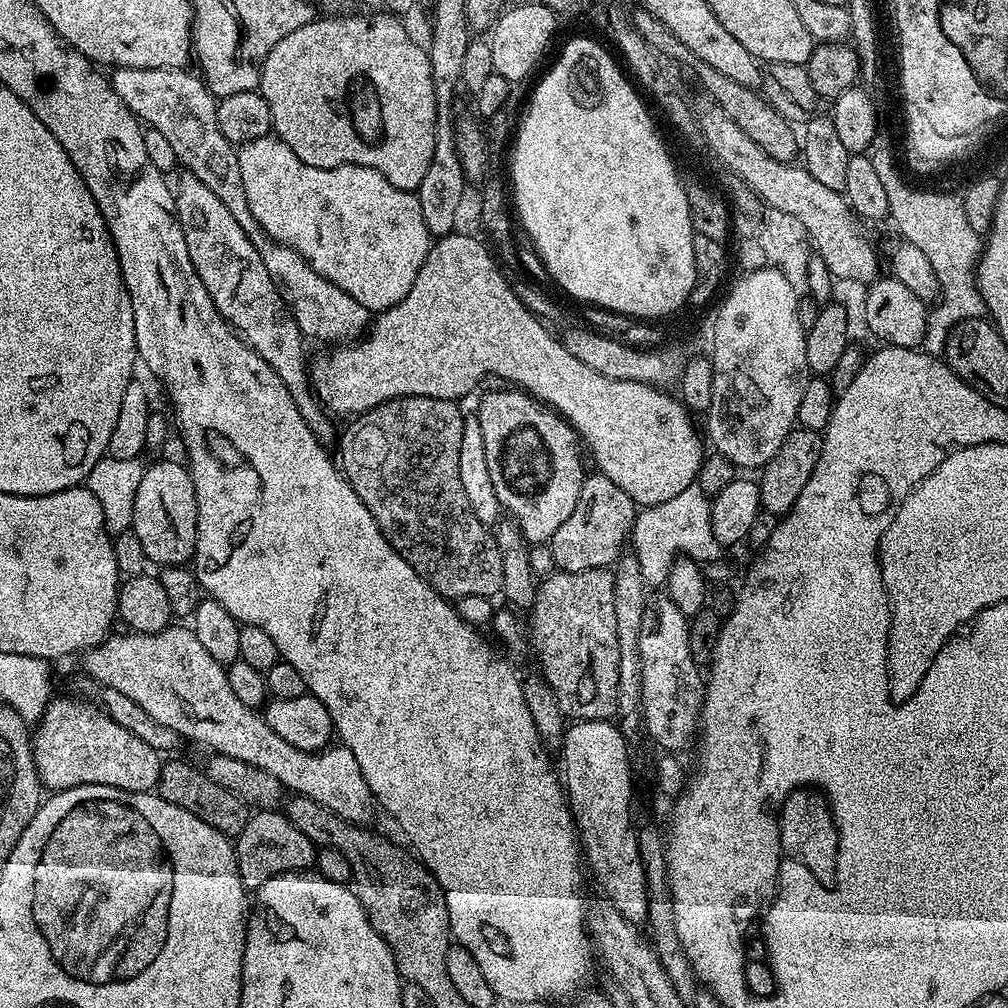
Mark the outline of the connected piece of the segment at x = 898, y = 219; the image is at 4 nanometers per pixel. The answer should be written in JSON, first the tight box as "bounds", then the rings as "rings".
{"bounds":[871,148,985,357],"rings":[[[878,148],[871,153],[871,157],[874,170],[886,189],[888,216],[896,223],[897,230],[902,234],[900,236],[918,246],[930,258],[938,276],[940,295],[931,305],[922,348],[928,355],[939,357],[955,324],[961,324],[964,320],[979,320],[985,315],[984,299],[980,287],[976,285],[976,265],[980,263],[982,238],[971,228],[966,218],[964,201],[959,195],[951,196],[948,192],[919,192],[918,189],[911,188],[900,177],[891,150]]]}

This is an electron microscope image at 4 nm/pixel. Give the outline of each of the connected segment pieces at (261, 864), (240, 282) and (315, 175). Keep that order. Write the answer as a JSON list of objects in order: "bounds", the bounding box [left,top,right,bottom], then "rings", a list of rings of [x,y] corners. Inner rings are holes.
[{"bounds":[235,810,317,890],"rings":[[[256,810],[249,815],[242,834],[235,837],[236,865],[245,889],[255,890],[283,872],[300,872],[313,867],[317,845],[280,810]]]},{"bounds":[174,171,338,446],"rings":[[[183,171],[178,182],[174,184],[176,217],[182,226],[182,232],[186,239],[186,248],[189,251],[190,260],[194,263],[195,272],[202,278],[211,301],[214,302],[216,311],[237,333],[246,340],[247,344],[271,369],[274,369],[282,379],[286,390],[289,390],[298,412],[302,415],[311,432],[318,438],[320,444],[328,446],[337,439],[338,430],[334,428],[330,420],[331,415],[317,398],[312,389],[308,357],[304,354],[305,339],[297,323],[294,322],[288,310],[285,309],[284,300],[276,288],[276,284],[270,278],[270,274],[263,265],[262,256],[258,254],[246,232],[242,230],[238,222],[231,216],[230,210],[192,172]]]},{"bounds":[238,134,430,313],"rings":[[[272,134],[259,136],[239,145],[238,170],[242,170],[242,186],[246,188],[246,202],[250,204],[250,214],[254,214],[254,218],[258,218],[258,226],[262,226],[262,230],[266,230],[266,234],[272,240],[290,246],[295,252],[302,254],[302,258],[306,258],[306,262],[310,262],[310,266],[314,266],[314,270],[318,274],[322,274],[322,278],[334,282],[334,286],[338,286],[338,290],[346,290],[346,294],[350,294],[350,298],[354,298],[354,302],[362,302],[362,306],[366,306],[369,313],[385,312],[390,306],[402,302],[402,298],[406,298],[406,294],[410,294],[410,286],[414,286],[414,278],[418,278],[418,270],[422,270],[430,247],[430,235],[426,222],[423,220],[422,206],[419,204],[419,195],[416,192],[407,192],[394,186],[386,178],[382,178],[382,174],[378,174],[378,170],[366,166],[357,164],[343,164],[337,168],[306,166],[306,162],[302,162],[298,158],[298,154],[294,154],[294,150],[290,150],[290,146],[286,146]]]}]

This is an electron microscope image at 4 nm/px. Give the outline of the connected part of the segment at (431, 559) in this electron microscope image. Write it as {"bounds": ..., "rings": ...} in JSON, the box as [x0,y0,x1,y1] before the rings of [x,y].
{"bounds":[338,396,504,598],"rings":[[[400,396],[396,400],[388,400],[369,412],[363,413],[359,418],[353,419],[348,429],[341,431],[338,436],[338,445],[340,444],[340,456],[338,455],[338,464],[342,469],[348,485],[362,498],[366,510],[378,522],[382,534],[414,566],[414,570],[420,575],[432,589],[445,598],[459,598],[478,594],[479,596],[495,597],[504,586],[504,571],[502,570],[502,554],[496,545],[495,535],[490,531],[489,525],[478,522],[474,518],[474,510],[470,510],[470,502],[466,498],[466,490],[462,490],[462,477],[458,475],[458,449],[462,447],[462,426],[464,425],[465,413],[460,412],[461,405],[455,400],[443,400],[442,398],[426,398],[425,396]]]}

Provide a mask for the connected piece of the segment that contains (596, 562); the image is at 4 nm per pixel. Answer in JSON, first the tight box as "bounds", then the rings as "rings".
{"bounds":[550,474,638,572],"rings":[[[599,474],[585,475],[582,490],[578,494],[578,506],[574,506],[570,518],[566,518],[566,522],[562,522],[562,526],[558,526],[558,530],[554,530],[550,541],[557,569],[561,572],[581,572],[615,565],[622,552],[620,547],[623,544],[625,547],[626,541],[629,539],[637,511],[638,505],[632,501],[630,494],[626,494],[626,490],[614,486],[614,482],[610,482],[610,478]]]}

